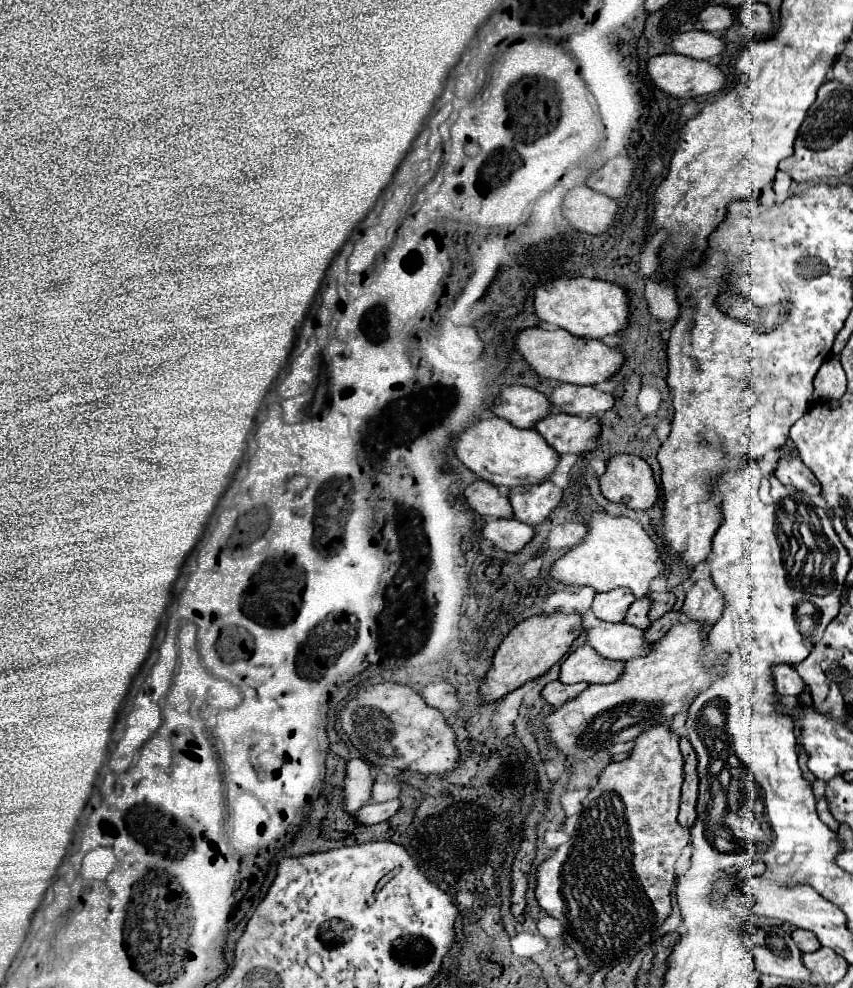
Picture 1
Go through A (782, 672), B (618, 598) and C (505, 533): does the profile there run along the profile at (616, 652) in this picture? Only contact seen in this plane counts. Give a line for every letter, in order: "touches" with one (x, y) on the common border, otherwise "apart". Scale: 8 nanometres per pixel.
A: apart
B: touches (613, 622)
C: apart

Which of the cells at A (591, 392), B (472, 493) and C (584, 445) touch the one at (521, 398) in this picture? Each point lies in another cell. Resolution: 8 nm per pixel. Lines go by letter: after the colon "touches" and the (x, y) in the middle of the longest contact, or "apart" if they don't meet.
A: touches (551, 402)
B: apart
C: touches (542, 418)

